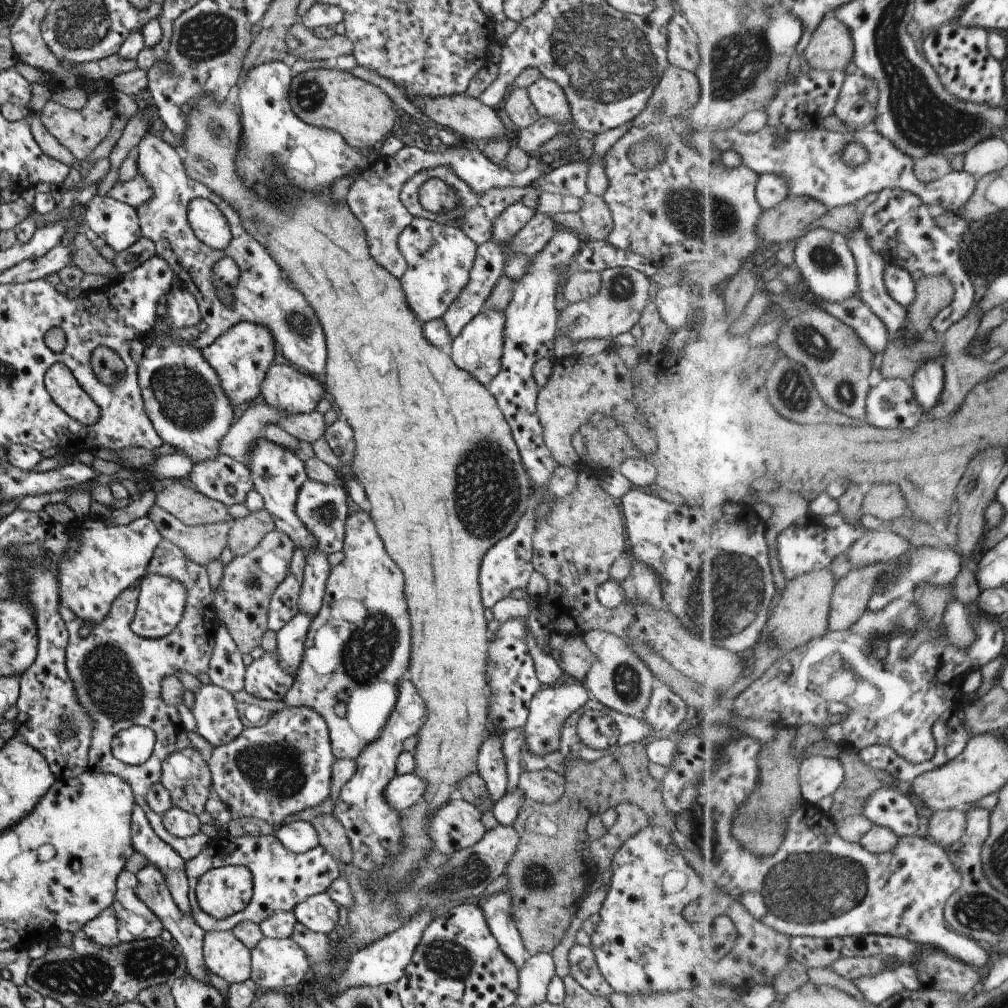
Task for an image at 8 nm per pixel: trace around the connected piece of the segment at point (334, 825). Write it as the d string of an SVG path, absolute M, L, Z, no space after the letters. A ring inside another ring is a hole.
M320 814L310 820L318 834L319 845L344 866L352 863L353 852L345 829L333 814Z

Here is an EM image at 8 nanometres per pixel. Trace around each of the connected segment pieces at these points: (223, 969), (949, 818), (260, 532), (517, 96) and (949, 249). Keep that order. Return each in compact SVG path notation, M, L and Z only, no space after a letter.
M232 929L206 933L203 939L203 958L207 970L228 984L250 979L251 951L234 936Z
M965 809L935 811L929 837L944 846L957 845L968 833L968 820Z
M264 508L258 512L248 513L246 517L232 521L227 536L227 547L235 556L245 555L264 538L264 535L276 530L272 515Z
M524 87L512 90L502 102L502 107L514 122L517 131L533 125L540 117Z
M886 188L875 203L865 207L863 222L866 232L872 238L872 246L882 254L888 265L906 268L917 282L940 274L950 278L956 290L955 303L944 308L933 323L933 327L943 336L970 314L976 304L976 288L970 280L970 274L962 266L959 238L949 236L936 224L935 213L936 210L931 209L918 194L902 188Z

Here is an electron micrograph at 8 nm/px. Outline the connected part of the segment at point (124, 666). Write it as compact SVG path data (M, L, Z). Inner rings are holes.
M162 539L156 547L152 558L147 566L148 575L167 574L169 577L175 578L184 584L186 590L186 608L184 614L178 622L178 626L166 637L160 639L147 639L138 636L131 627L132 619L137 609L137 600L139 597L139 586L129 586L124 592L115 598L111 609L108 611L104 621L91 626L88 633L82 634L83 622L80 617L77 617L73 610L66 605L59 605L59 613L64 619L66 628L69 632L68 644L66 647L67 671L71 678L72 684L75 686L76 696L82 705L82 708L91 716L93 731L91 734L91 743L89 748L89 761L87 762L87 770L93 773L112 773L129 782L136 804L141 806L145 812L149 825L156 835L166 842L185 862L191 860L201 854L211 841L206 834L199 833L190 837L176 838L168 833L168 830L162 825L160 815L154 813L147 801L148 791L155 783L159 783L161 776L162 762L176 751L182 751L184 748L191 746L190 740L186 736L186 731L182 726L177 708L167 706L160 696L160 682L162 678L175 675L176 672L189 672L196 677L196 674L207 674L209 670L210 658L215 644L216 630L221 624L217 619L217 615L213 610L213 594L209 582L209 574L207 567L191 561L186 556L186 553L169 540ZM134 725L144 725L154 731L155 742L153 748L153 756L141 765L129 765L118 760L112 749L112 740L116 734L124 729L129 729Z

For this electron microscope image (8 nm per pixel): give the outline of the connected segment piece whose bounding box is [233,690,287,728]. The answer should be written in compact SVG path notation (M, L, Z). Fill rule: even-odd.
M244 690L233 695L244 728L263 726L274 715L287 708L283 700L261 700Z

